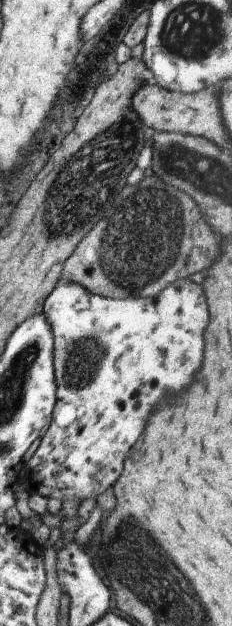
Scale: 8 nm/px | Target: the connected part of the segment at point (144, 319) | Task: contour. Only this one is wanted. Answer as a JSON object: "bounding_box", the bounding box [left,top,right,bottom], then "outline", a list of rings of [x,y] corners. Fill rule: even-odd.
{"bounding_box":[23,278,208,502],"outline":[[[61,278],[53,291],[48,294],[43,305],[43,316],[51,325],[53,337],[53,364],[57,383],[56,403],[53,411],[53,420],[48,431],[42,437],[38,449],[33,457],[27,462],[28,475],[23,484],[30,492],[36,493],[47,499],[63,500],[64,497],[78,499],[80,502],[88,497],[97,497],[108,487],[114,487],[118,477],[123,470],[123,461],[127,456],[128,450],[138,441],[140,434],[144,431],[144,423],[152,411],[152,405],[156,405],[164,395],[166,387],[168,393],[182,393],[192,383],[192,377],[196,369],[202,363],[202,349],[204,349],[204,329],[208,325],[208,305],[206,297],[200,285],[180,279],[170,284],[153,298],[129,297],[126,299],[105,298],[104,296],[90,293],[83,285]]]}

